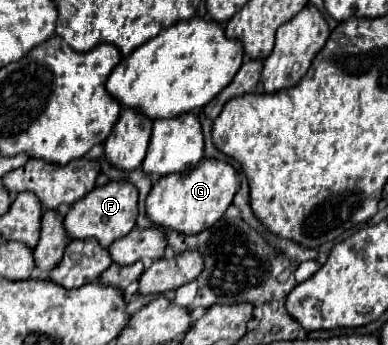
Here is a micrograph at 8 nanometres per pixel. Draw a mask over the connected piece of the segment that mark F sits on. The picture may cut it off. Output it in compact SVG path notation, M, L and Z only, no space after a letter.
M108 182L106 186L94 188L82 200L70 206L64 220L64 228L70 238L76 240L96 238L100 246L108 248L114 240L126 236L136 226L136 218L138 218L138 188L130 182Z

